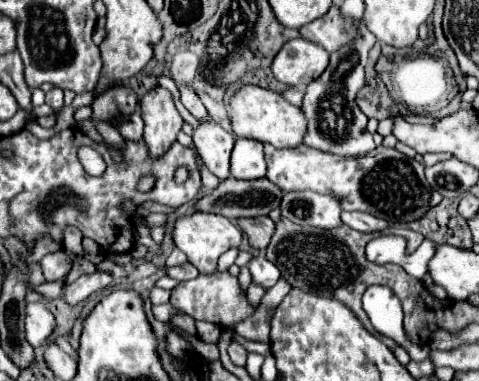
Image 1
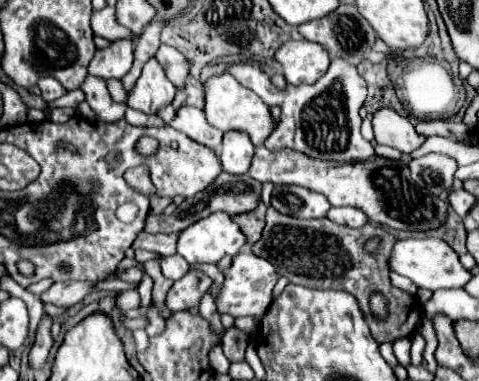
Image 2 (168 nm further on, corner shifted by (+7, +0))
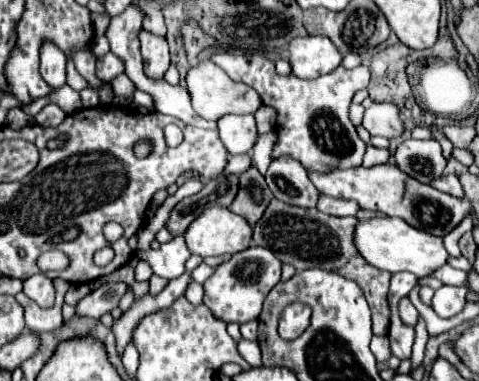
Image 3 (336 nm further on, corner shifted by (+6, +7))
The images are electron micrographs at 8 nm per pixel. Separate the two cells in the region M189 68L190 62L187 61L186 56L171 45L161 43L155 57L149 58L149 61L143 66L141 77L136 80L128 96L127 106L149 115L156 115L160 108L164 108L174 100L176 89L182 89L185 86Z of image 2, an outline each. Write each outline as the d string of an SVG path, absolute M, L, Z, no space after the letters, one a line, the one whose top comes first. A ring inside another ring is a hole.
M161 43L157 54L155 54L155 59L163 66L174 87L182 89L185 86L190 68L190 62L187 61L186 56L183 56L179 50L171 45Z
M155 57L149 58L143 66L141 77L136 81L126 101L128 107L156 115L160 108L174 100L176 87Z

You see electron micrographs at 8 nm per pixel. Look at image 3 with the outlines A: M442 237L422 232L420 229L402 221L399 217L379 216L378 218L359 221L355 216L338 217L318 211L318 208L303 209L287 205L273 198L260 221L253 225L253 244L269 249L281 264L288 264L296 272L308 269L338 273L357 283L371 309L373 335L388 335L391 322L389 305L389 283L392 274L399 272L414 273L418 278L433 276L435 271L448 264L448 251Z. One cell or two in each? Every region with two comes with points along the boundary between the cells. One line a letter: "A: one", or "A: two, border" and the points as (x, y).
A: two, border (359, 221), (354, 227), (353, 233), (353, 242), (357, 251), (369, 264), (391, 274)

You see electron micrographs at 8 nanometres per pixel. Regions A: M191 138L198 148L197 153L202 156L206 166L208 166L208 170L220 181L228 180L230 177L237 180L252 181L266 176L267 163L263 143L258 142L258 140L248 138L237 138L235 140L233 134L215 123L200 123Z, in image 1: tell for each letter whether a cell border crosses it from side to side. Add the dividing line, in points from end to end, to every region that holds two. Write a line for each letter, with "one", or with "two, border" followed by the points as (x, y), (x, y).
A: two, border (235, 140), (230, 154), (229, 172), (231, 176)

